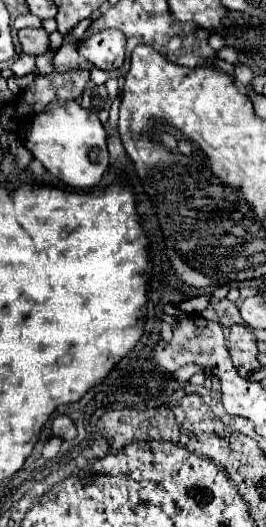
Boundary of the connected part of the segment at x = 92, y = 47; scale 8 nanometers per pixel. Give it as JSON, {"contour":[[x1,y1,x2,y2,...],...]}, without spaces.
{"contour":[[103,30,79,40,77,52,101,70,117,70,125,58,125,36,117,30]]}

